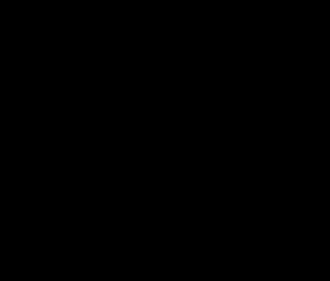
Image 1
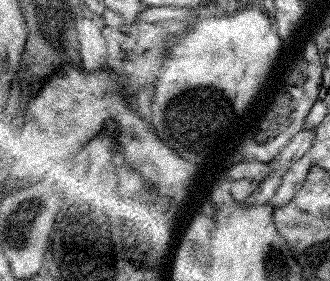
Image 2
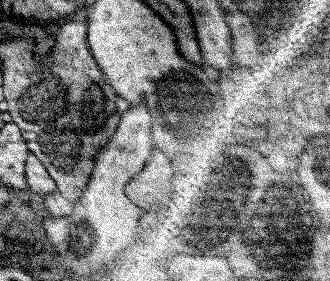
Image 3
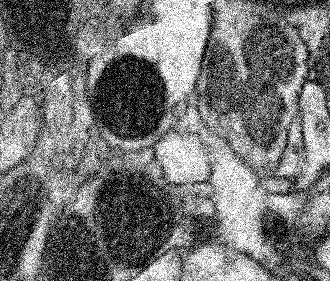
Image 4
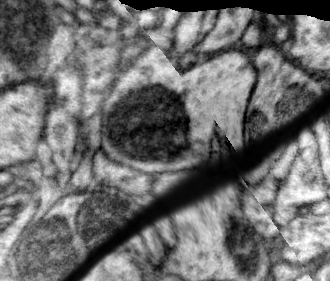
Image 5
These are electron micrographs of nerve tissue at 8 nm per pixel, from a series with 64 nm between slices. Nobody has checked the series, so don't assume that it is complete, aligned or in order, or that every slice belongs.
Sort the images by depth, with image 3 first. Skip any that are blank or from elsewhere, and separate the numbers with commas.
3, 4, 5, 2

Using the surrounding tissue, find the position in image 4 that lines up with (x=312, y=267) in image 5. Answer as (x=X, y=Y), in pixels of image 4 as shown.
(x=322, y=242)

